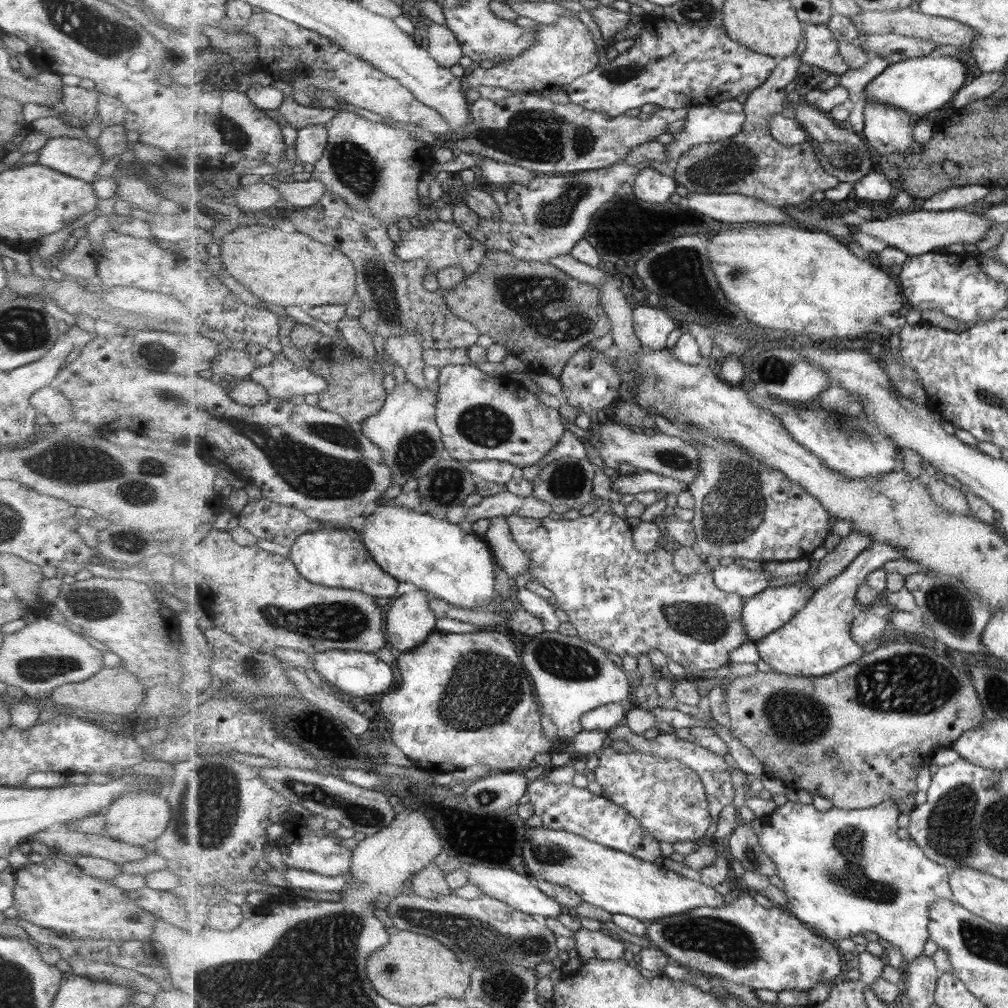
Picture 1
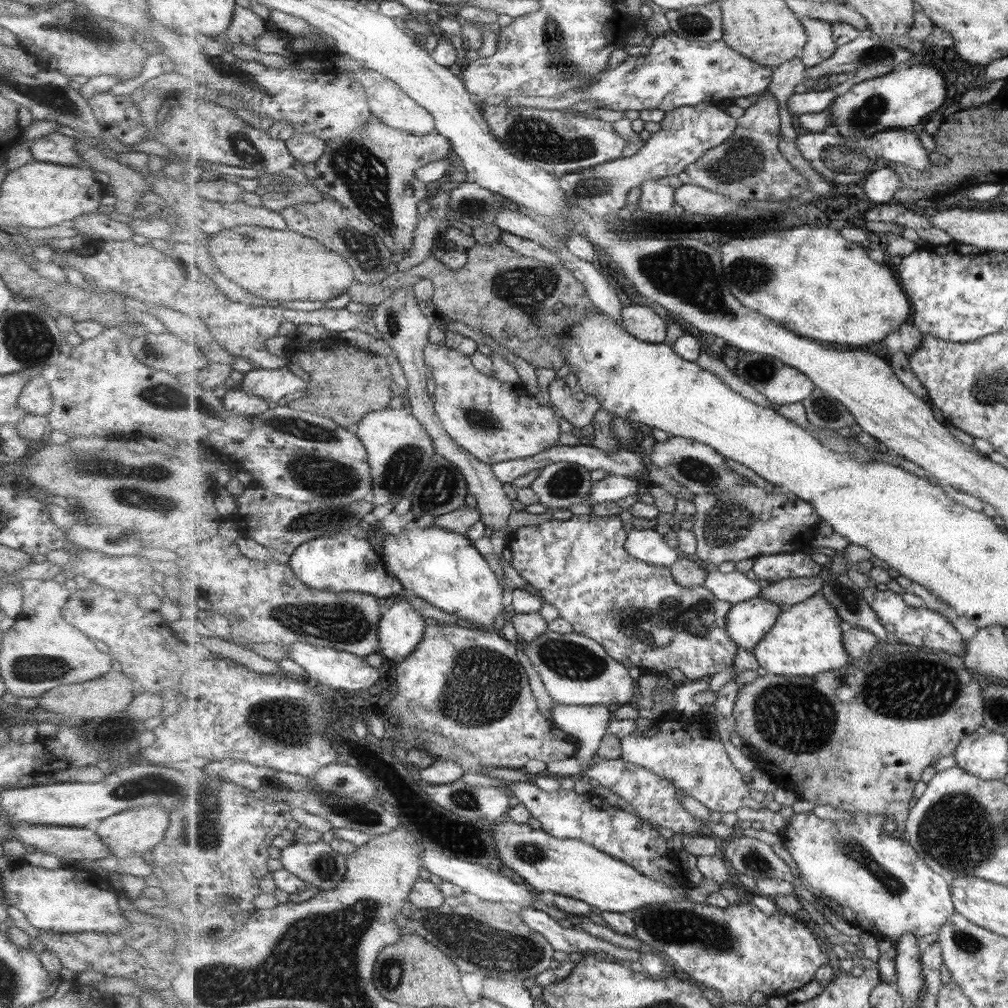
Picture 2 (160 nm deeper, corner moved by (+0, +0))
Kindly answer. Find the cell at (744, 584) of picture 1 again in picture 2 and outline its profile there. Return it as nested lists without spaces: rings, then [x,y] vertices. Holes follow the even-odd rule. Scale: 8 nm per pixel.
[[[720,570],[709,573],[704,584],[719,600],[733,605],[747,602],[760,596],[762,588],[756,581],[749,580],[745,573],[735,571],[725,574]]]

